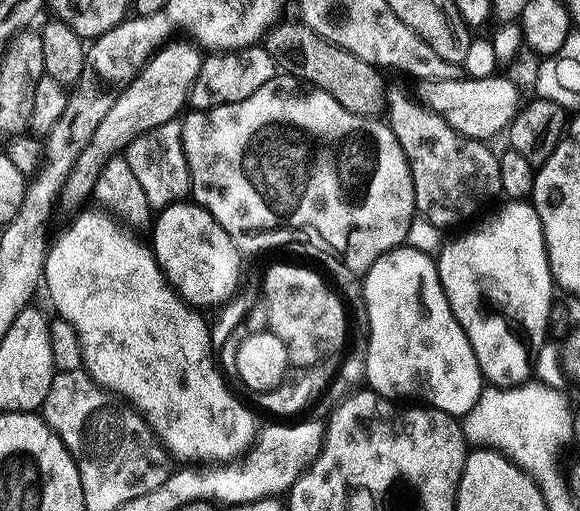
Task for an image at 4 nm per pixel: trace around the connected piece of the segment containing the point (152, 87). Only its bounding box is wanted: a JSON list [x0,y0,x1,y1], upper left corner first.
[59,41,205,207]

